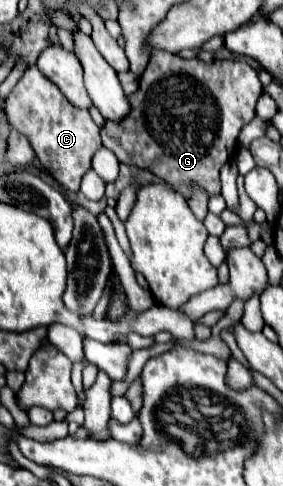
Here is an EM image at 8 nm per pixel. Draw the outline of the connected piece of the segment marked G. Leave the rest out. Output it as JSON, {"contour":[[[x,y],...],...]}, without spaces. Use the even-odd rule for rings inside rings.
{"contour":[[[156,52],[148,62],[138,90],[128,96],[130,112],[122,120],[106,120],[100,128],[102,146],[110,148],[124,164],[150,170],[176,192],[192,198],[194,186],[200,186],[208,196],[220,194],[220,168],[238,152],[238,134],[244,124],[254,118],[254,106],[264,92],[258,78],[258,68],[244,60],[216,60],[212,66],[192,58],[186,60],[178,54]]]}

